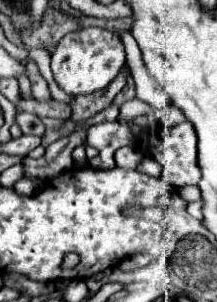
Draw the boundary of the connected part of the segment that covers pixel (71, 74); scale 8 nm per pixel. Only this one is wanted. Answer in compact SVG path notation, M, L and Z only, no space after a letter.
M80 28L60 40L56 52L52 54L52 72L56 84L68 96L82 96L106 88L118 76L124 62L124 44L114 32L104 28Z

